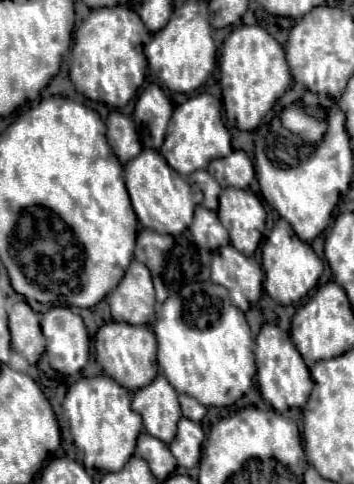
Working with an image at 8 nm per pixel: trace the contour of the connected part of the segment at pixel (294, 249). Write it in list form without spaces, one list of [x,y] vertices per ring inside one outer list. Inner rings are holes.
[[[279,219],[263,243],[263,271],[265,271],[265,293],[281,305],[291,305],[303,299],[319,281],[323,273],[323,263],[315,255],[313,247],[301,241],[285,219]]]

